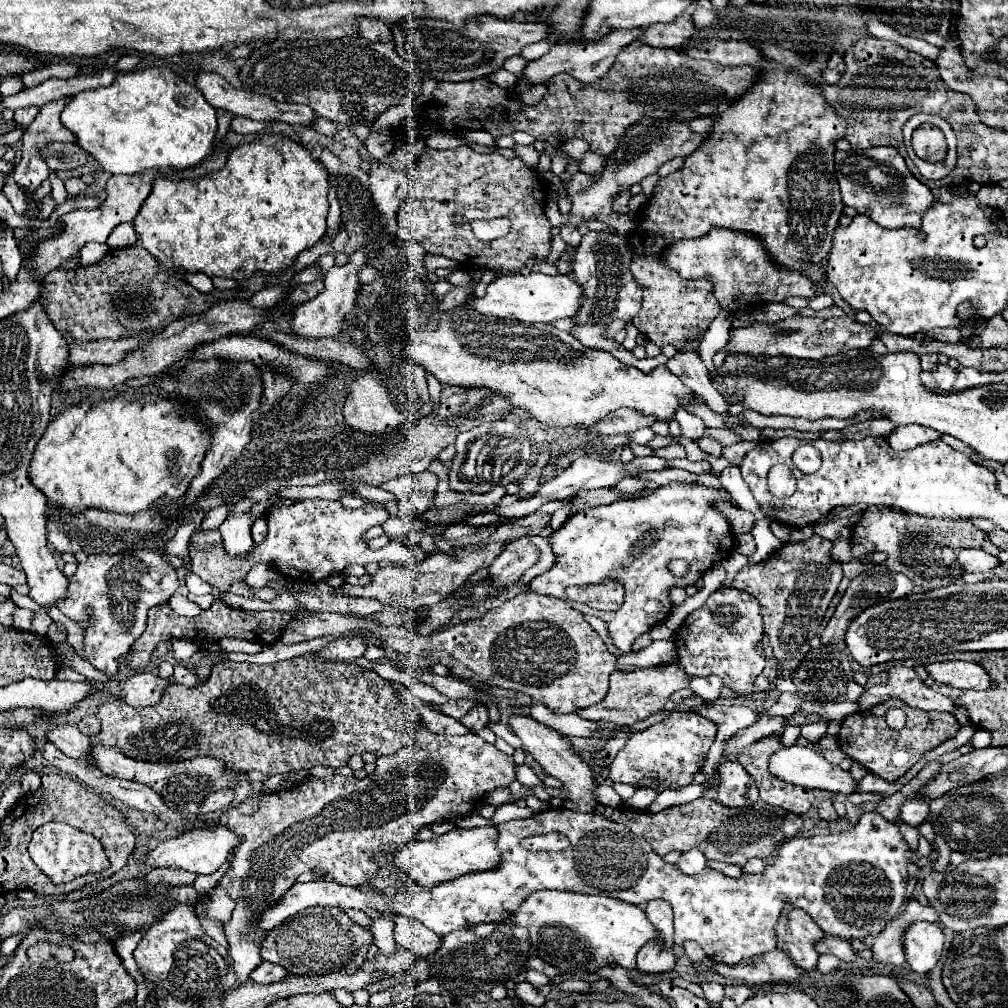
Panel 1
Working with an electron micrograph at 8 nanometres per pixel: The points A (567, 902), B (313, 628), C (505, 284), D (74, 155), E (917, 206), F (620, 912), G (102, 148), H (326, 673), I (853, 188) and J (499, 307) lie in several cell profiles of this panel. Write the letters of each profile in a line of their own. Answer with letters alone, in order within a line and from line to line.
A F
B
C J
D
E I
G
H

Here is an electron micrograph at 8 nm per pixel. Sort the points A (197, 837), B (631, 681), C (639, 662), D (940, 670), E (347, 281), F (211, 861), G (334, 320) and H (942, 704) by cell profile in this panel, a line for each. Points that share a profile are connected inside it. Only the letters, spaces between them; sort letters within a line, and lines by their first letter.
A F
B
C
D
E G
H

